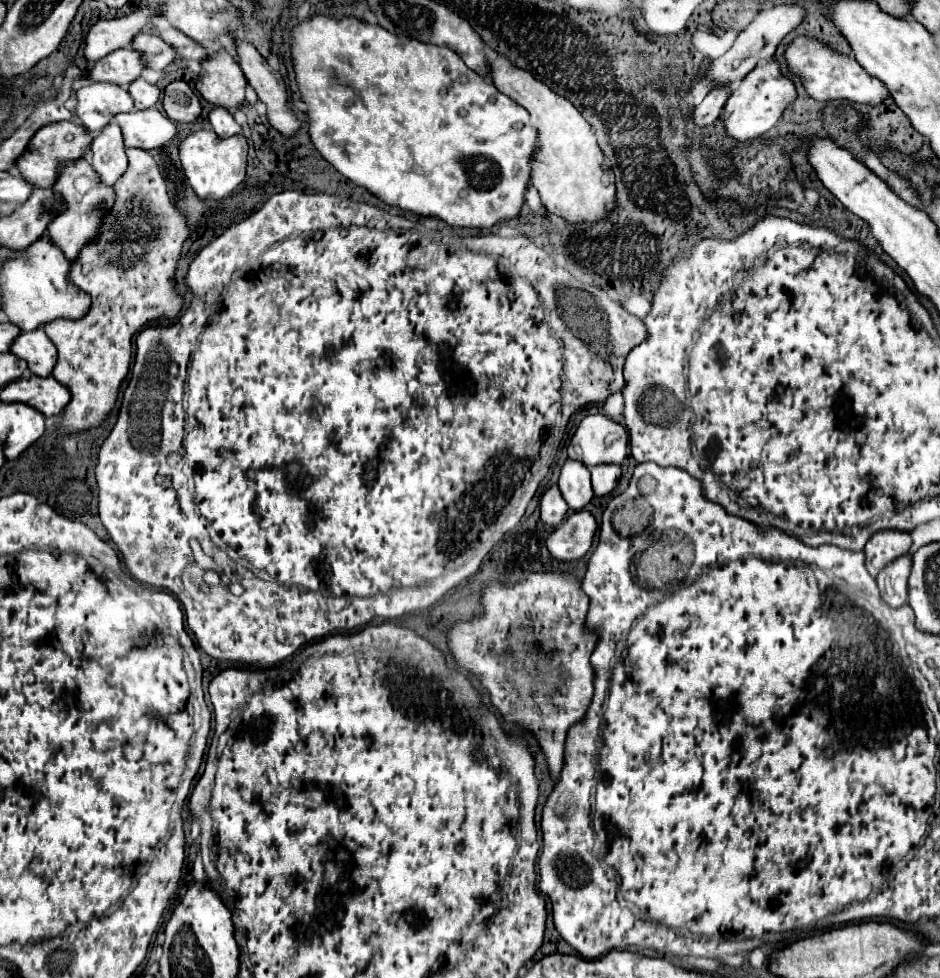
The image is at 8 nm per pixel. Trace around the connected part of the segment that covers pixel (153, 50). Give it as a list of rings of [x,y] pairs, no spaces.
[[[140,32],[132,42],[132,48],[138,50],[146,60],[148,68],[154,68],[154,70],[164,70],[176,58],[176,50],[168,46],[168,42],[160,40],[160,36],[150,32]]]

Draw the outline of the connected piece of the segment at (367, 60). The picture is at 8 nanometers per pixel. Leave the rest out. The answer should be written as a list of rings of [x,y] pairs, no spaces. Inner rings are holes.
[[[314,16],[294,28],[292,34],[292,58],[294,58],[294,72],[298,80],[298,88],[302,92],[302,100],[308,104],[308,118],[310,118],[310,138],[316,150],[348,180],[358,186],[368,188],[374,196],[390,206],[398,206],[402,210],[410,210],[424,218],[438,218],[452,228],[476,228],[486,230],[500,222],[516,220],[522,212],[526,202],[526,190],[530,186],[530,172],[532,172],[532,156],[538,152],[536,128],[530,124],[528,112],[514,104],[508,96],[498,92],[492,84],[488,84],[482,76],[470,70],[456,52],[444,46],[422,44],[418,40],[406,36],[394,36],[388,30],[372,24],[358,22],[356,18],[328,18],[328,16]]]

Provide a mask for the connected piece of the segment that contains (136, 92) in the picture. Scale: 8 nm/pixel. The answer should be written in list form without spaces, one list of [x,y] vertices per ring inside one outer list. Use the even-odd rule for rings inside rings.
[[[138,78],[136,82],[132,82],[130,88],[128,88],[128,92],[130,92],[130,96],[134,98],[136,110],[152,108],[152,106],[156,106],[156,102],[160,100],[160,90],[158,90],[154,84],[146,82],[144,78]]]

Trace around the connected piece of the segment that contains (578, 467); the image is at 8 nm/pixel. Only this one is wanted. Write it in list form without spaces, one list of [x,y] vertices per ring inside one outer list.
[[[576,460],[564,462],[558,486],[566,504],[570,504],[570,510],[582,510],[594,496],[590,486],[590,470]]]

